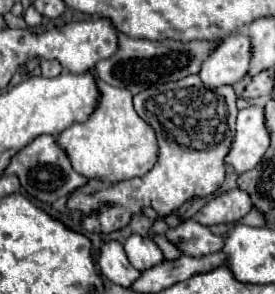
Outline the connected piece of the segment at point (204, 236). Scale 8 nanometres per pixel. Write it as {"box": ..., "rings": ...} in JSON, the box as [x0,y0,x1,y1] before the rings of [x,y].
{"box":[166,219,222,257],"rings":[[[182,219],[180,225],[170,227],[166,231],[166,239],[178,247],[182,255],[190,257],[202,257],[216,253],[222,247],[222,237],[208,231],[208,227],[192,221],[192,219]]]}

